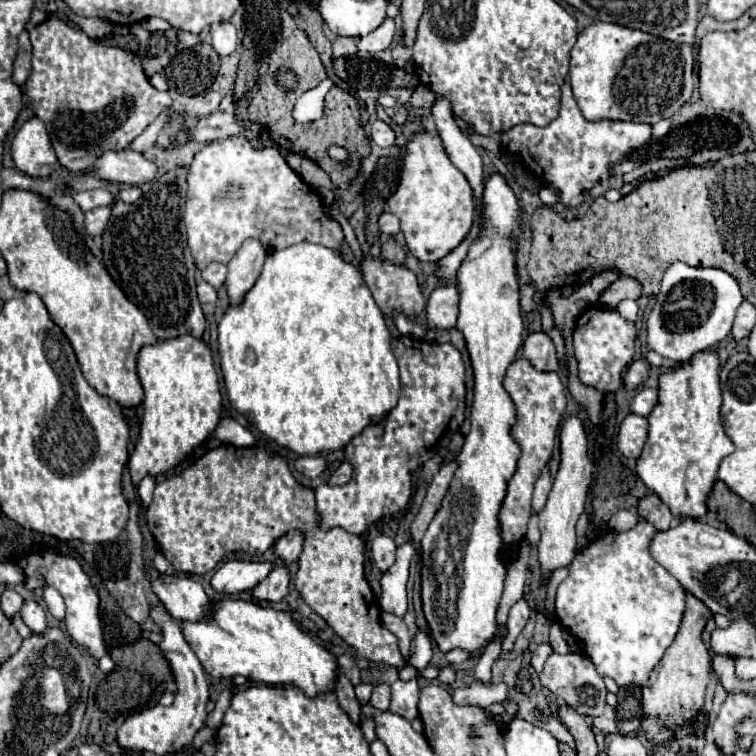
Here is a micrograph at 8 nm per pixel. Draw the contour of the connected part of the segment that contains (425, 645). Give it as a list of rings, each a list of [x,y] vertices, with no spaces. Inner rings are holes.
[[[418,634],[416,636],[416,644],[414,644],[414,652],[410,654],[406,666],[412,666],[416,670],[424,670],[432,658],[432,640],[428,634]]]

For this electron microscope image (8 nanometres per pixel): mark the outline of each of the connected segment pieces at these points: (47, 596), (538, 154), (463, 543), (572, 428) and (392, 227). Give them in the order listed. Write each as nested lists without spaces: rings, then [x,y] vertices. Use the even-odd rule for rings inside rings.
[[[44,586],[44,600],[46,600],[46,606],[50,610],[50,614],[56,618],[56,620],[62,620],[64,618],[64,600],[62,596],[58,594],[58,590],[54,590],[52,586]]]
[[[566,82],[562,86],[562,106],[560,114],[552,124],[546,128],[536,128],[532,124],[520,124],[512,130],[502,134],[502,144],[510,150],[520,154],[522,162],[528,166],[530,172],[536,176],[542,176],[546,186],[552,186],[560,192],[560,200],[570,206],[582,204],[582,192],[586,188],[592,188],[594,182],[608,178],[608,166],[618,164],[624,160],[632,150],[646,144],[652,136],[650,124],[638,124],[638,122],[614,122],[614,120],[600,120],[600,122],[588,122],[570,90],[570,84]]]
[[[492,174],[486,180],[482,204],[486,222],[456,276],[460,294],[456,328],[466,340],[474,370],[470,432],[456,456],[458,468],[442,498],[442,506],[422,538],[422,610],[430,636],[444,654],[454,648],[472,654],[486,646],[498,630],[496,610],[508,570],[500,554],[498,510],[520,458],[520,446],[512,438],[516,406],[502,386],[506,370],[522,344],[514,248],[514,238],[520,232],[520,212],[518,200],[502,174]],[[424,580],[430,586],[424,586]]]
[[[572,416],[566,420],[566,424],[560,430],[560,450],[562,450],[562,460],[558,474],[554,478],[554,486],[548,494],[548,502],[540,512],[540,542],[538,542],[538,560],[540,560],[540,570],[544,582],[550,578],[550,574],[556,568],[568,568],[570,562],[574,560],[576,554],[576,520],[584,512],[590,482],[592,482],[592,472],[594,464],[588,458],[588,440],[582,428],[582,422]]]
[[[384,212],[384,214],[380,216],[380,230],[382,230],[382,234],[396,236],[396,234],[400,232],[400,222],[398,222],[398,218],[396,218],[394,214],[390,214],[390,212]]]

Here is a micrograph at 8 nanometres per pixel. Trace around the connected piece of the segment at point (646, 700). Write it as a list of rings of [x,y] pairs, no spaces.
[[[688,594],[678,634],[674,636],[674,642],[662,656],[660,664],[652,670],[648,682],[642,686],[644,718],[640,722],[640,730],[654,746],[670,742],[672,738],[670,734],[676,728],[688,724],[692,718],[696,718],[704,706],[706,684],[710,680],[710,670],[712,670],[712,658],[708,654],[708,648],[702,644],[702,630],[708,618],[710,610],[704,606],[704,602]]]

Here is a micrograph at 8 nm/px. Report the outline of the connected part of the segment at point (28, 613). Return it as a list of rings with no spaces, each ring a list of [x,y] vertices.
[[[26,600],[22,604],[22,620],[26,622],[26,626],[32,630],[32,632],[44,632],[46,626],[48,626],[48,620],[46,620],[46,614],[42,610],[42,606],[34,600]]]

